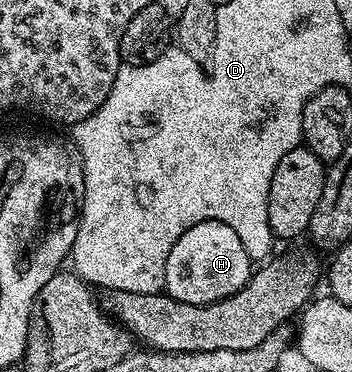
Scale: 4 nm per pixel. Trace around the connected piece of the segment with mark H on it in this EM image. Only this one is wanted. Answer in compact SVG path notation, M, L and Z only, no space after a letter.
M202 221L189 227L189 231L185 231L185 235L181 235L181 239L177 239L177 243L173 243L173 251L169 251L169 259L165 263L163 287L167 296L177 299L181 303L208 305L241 291L241 287L245 287L245 283L251 278L252 272L251 256L245 251L245 243L241 243L237 231L233 231L233 227L220 221Z

